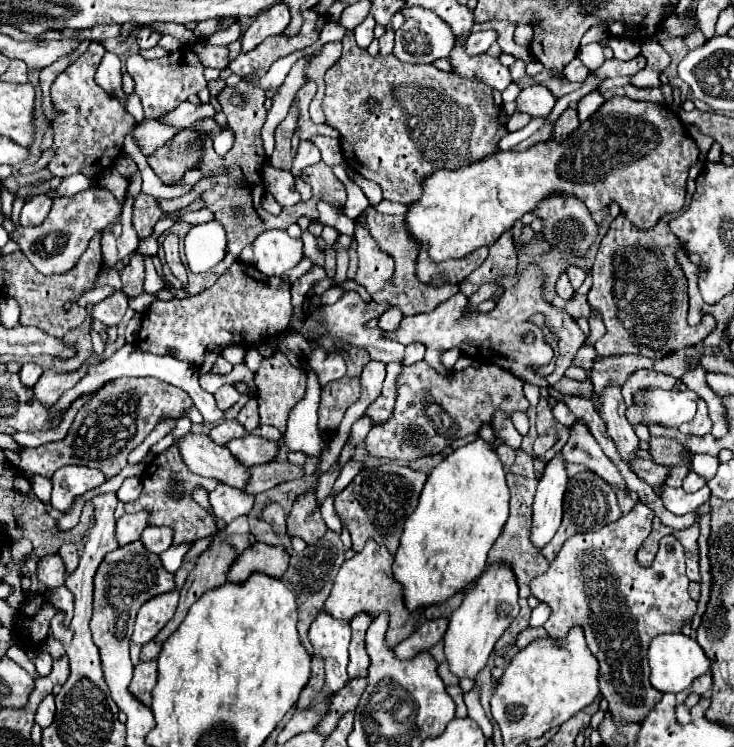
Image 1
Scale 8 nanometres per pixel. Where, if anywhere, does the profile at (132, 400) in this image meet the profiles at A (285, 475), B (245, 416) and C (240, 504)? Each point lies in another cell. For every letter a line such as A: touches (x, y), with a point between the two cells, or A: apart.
A: apart
B: apart
C: apart

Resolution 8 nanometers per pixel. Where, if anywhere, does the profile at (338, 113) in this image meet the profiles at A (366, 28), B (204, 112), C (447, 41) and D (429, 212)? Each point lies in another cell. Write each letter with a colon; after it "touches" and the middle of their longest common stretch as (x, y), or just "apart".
A: touches (356, 42)
B: apart
C: touches (408, 62)
D: touches (450, 168)

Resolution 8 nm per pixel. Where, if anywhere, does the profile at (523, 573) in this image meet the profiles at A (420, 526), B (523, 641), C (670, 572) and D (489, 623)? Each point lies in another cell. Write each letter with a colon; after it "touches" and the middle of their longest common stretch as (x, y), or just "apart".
A: touches (506, 520)
B: touches (518, 634)
C: touches (535, 577)
D: touches (517, 596)

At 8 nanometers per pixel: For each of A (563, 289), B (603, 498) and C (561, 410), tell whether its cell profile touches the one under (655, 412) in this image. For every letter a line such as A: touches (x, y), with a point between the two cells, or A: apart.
A: apart
B: apart
C: apart

